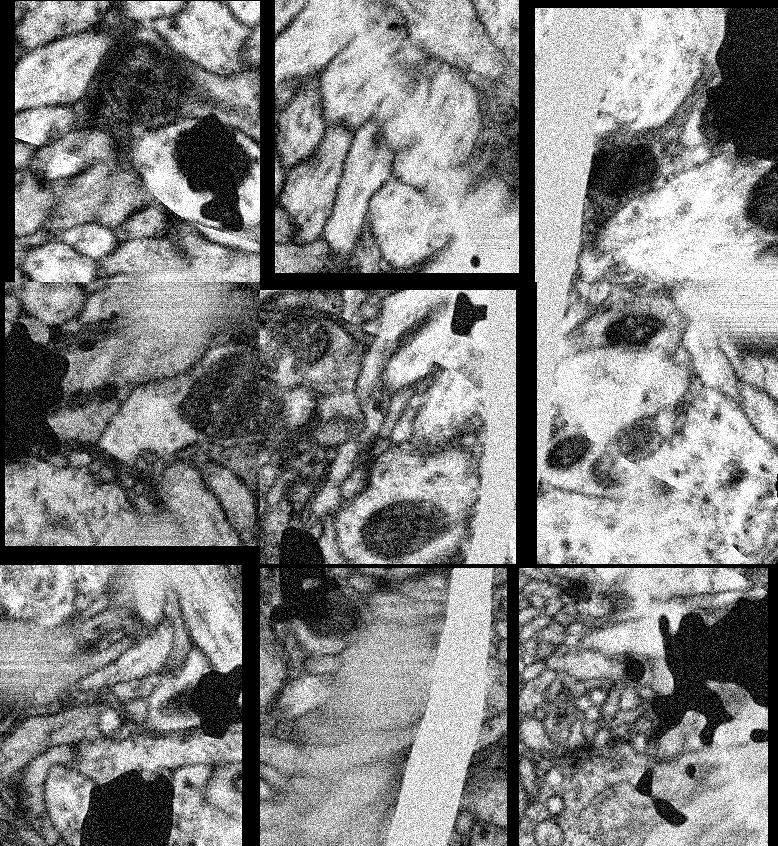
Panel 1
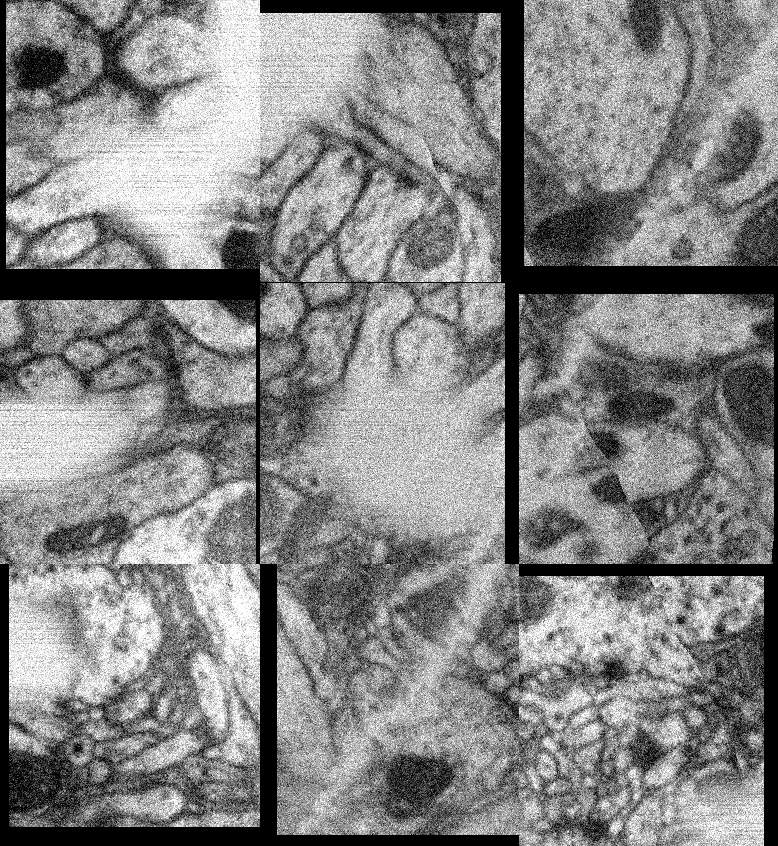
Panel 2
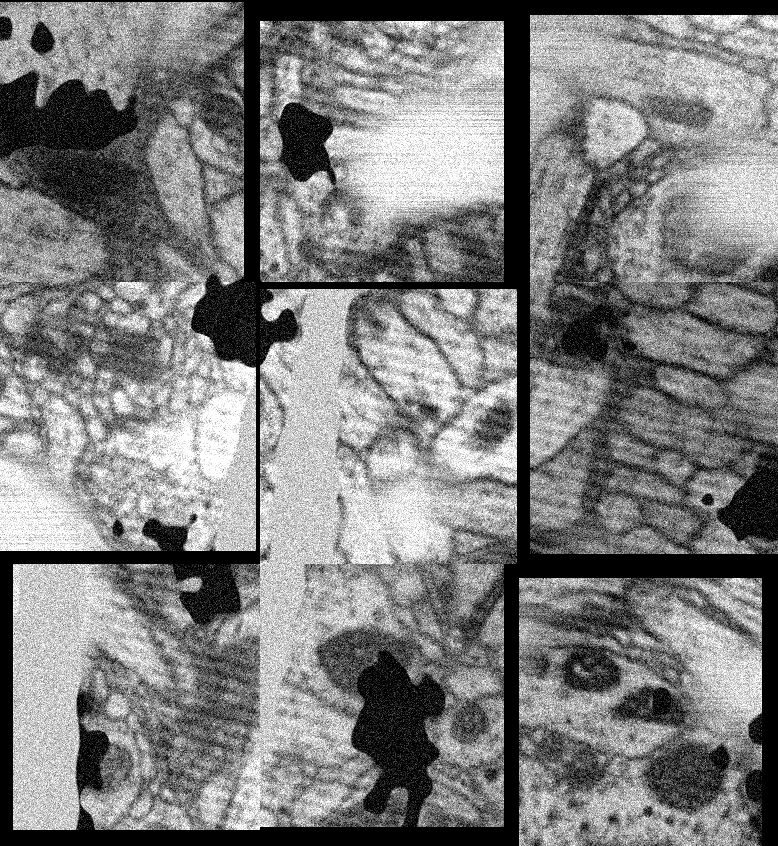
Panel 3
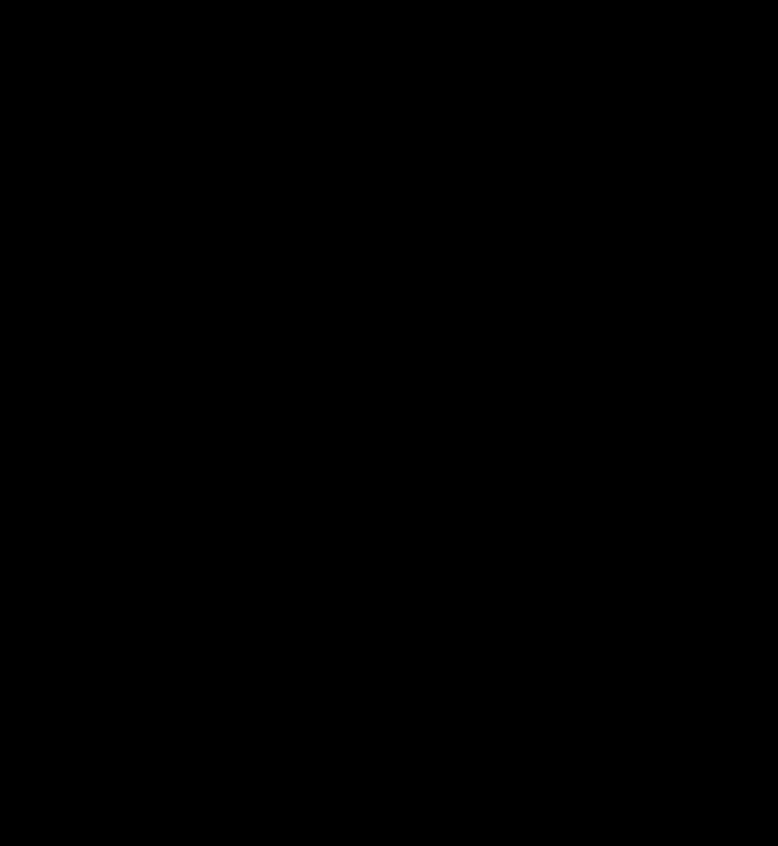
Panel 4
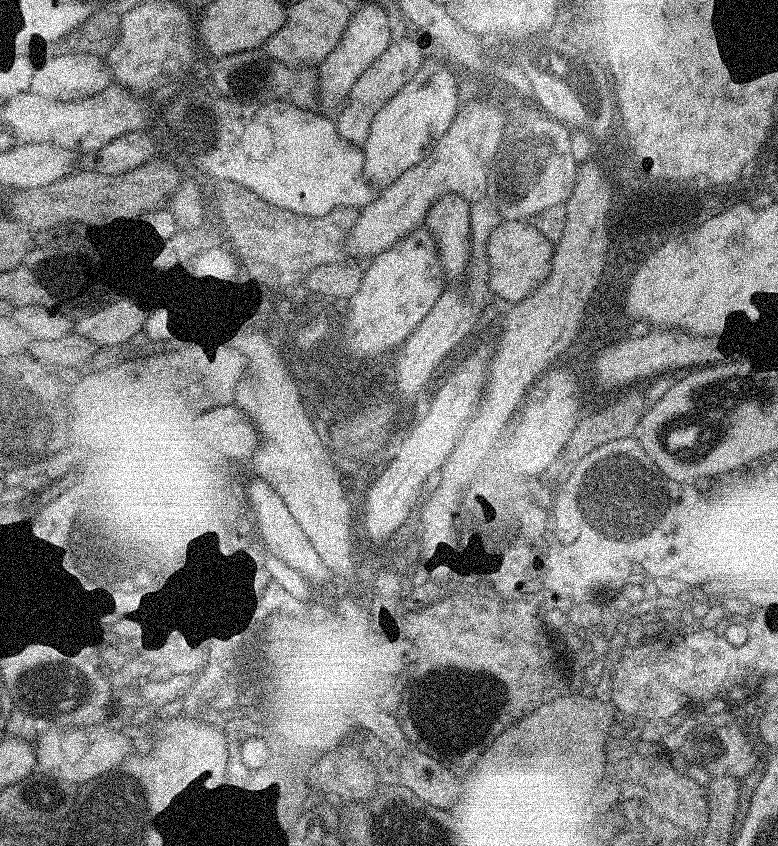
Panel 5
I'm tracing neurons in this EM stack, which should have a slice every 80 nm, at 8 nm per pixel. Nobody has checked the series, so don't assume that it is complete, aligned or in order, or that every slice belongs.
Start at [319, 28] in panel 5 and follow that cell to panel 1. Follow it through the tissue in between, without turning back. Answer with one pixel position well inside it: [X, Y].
[207, 34]

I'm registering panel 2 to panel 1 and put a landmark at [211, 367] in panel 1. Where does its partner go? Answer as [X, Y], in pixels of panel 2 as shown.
[226, 500]

